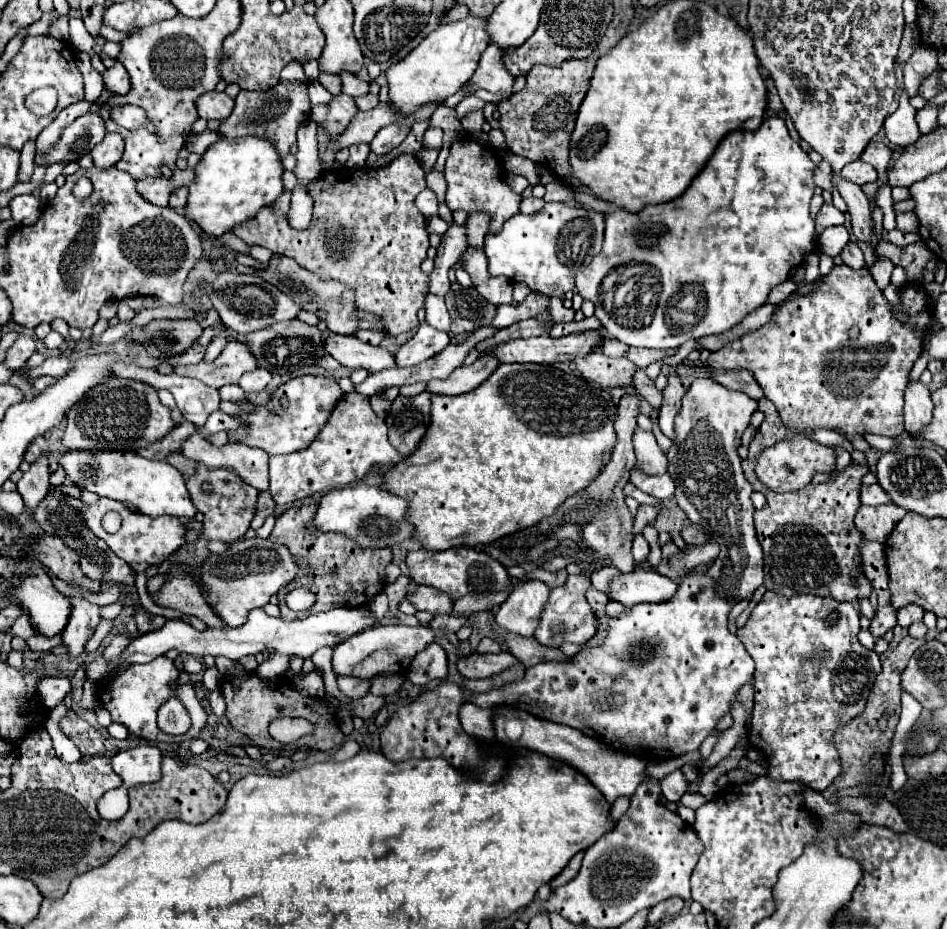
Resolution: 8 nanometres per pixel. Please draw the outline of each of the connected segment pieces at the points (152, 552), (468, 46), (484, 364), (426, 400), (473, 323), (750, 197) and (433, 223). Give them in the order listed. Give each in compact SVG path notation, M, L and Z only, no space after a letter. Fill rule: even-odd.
M100 499L98 503L88 505L86 509L80 509L80 511L82 511L82 517L86 517L86 525L90 525L90 531L96 533L96 537L104 539L108 543L108 547L118 557L122 557L128 565L132 565L134 571L144 571L150 565L160 565L170 553L174 553L178 547L184 545L186 529L178 519L174 519L170 515L162 515L158 519L152 519L140 511L128 511L122 503L112 501L112 499ZM108 511L116 511L122 517L122 527L116 533L108 533L102 527L102 517Z
M468 15L462 21L442 23L438 29L434 29L414 51L408 53L408 57L386 71L390 87L388 101L394 101L398 109L414 109L414 105L424 105L426 101L444 101L446 97L454 95L474 75L480 55L490 43L486 27L488 19Z
M482 355L480 359L476 359L476 363L472 363L468 367L462 365L458 369L454 369L450 373L450 377L444 379L444 381L428 381L426 391L438 393L438 395L462 395L462 393L468 393L468 391L476 389L480 383L484 383L498 365L500 363L494 361L494 357Z
M430 393L416 397L398 395L388 413L388 439L402 455L412 455L430 425Z
M452 283L444 299L452 317L450 335L472 333L478 327L490 325L498 311L498 307L488 303L474 287L462 287L460 283Z
M770 117L764 121L758 131L738 131L724 137L724 141L714 151L714 157L706 163L706 169L702 169L702 175L698 175L690 189L674 201L662 203L662 205L648 205L638 213L630 213L626 209L616 209L616 213L610 213L606 217L606 233L604 233L604 245L602 251L590 261L590 265L576 275L576 289L582 295L582 299L590 299L596 307L596 317L600 319L602 327L606 329L606 335L610 339L616 339L620 343L626 343L630 347L654 347L654 349L668 349L668 347L680 347L688 339L698 339L706 335L716 335L732 329L738 325L746 315L750 315L754 309L764 305L768 301L768 293L784 283L790 277L792 267L800 265L804 257L818 249L816 245L816 229L814 219L810 217L810 199L814 195L814 163L810 161L808 153L802 151L802 147L788 135L786 123L780 117Z
M434 217L434 219L430 219L428 223L426 223L426 231L428 234L438 234L443 235L449 228L448 224L441 217Z

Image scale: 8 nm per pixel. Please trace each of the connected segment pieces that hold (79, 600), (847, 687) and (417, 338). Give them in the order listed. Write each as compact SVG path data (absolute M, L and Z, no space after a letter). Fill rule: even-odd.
M68 595L66 597L72 605L70 611L70 619L62 631L62 639L64 645L68 647L70 657L76 657L84 651L86 641L92 637L96 625L100 623L100 605L90 603L84 597L76 597L76 595Z
M764 593L762 601L752 609L750 619L738 629L750 657L756 661L754 675L754 717L748 739L768 759L768 777L778 781L798 781L822 793L840 773L838 753L832 745L832 733L838 725L862 713L870 687L880 673L880 657L858 641L860 617L852 603L840 603L832 597L794 595L778 597Z
M424 308L419 309L417 315L419 327L416 335L410 341L406 341L396 353L398 367L418 365L418 363L438 355L450 343L448 333L442 333L442 331L438 331L426 323Z

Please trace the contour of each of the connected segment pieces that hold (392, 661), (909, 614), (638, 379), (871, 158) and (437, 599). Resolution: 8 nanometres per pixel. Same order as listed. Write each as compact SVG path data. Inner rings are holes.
M378 625L356 633L354 637L336 645L332 655L332 667L336 675L348 675L358 679L372 679L384 673L404 673L416 653L426 649L434 641L430 627L406 627L406 625Z
M910 603L898 611L898 625L910 627L914 621L920 621L922 615L924 615L924 609L916 603Z
M636 369L636 373L634 373L634 387L642 393L642 397L644 397L656 411L662 407L662 391L656 389L654 381L650 381L642 369Z
M870 141L870 145L862 153L862 161L874 165L878 169L878 179L885 181L887 178L888 161L892 157L892 149L882 141Z
M418 585L412 589L406 599L418 609L418 611L428 611L432 615L444 615L452 611L452 603L444 593L438 593L436 589L430 589L426 585Z

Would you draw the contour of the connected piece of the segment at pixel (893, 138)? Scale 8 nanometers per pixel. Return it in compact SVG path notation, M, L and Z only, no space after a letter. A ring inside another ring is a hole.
M902 93L898 109L884 121L884 131L892 145L910 145L920 137L914 115L916 109L908 103L908 95Z

